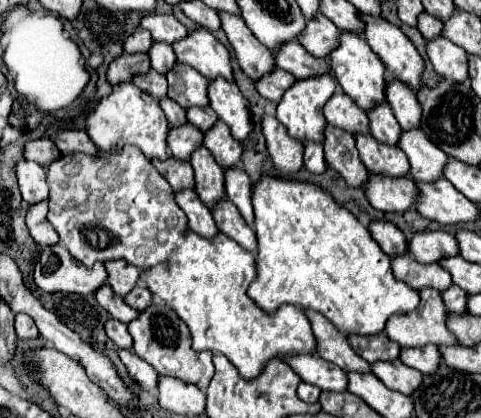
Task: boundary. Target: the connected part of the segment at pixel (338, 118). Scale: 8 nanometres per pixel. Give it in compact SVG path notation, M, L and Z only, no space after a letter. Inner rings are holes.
M336 93L328 105L324 105L324 117L330 125L344 129L346 133L370 135L368 115L356 107L356 103L346 93Z

